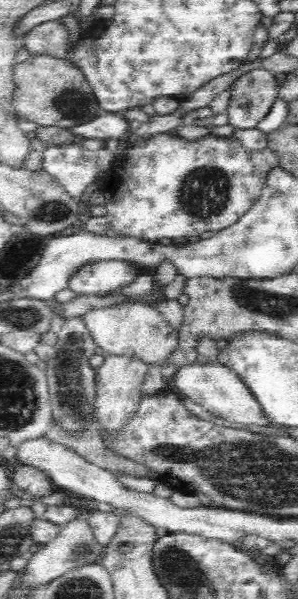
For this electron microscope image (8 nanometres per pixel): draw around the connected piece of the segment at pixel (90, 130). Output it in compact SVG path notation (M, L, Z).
M103 114L91 118L85 124L68 129L74 137L87 139L129 139L129 126L120 114Z

